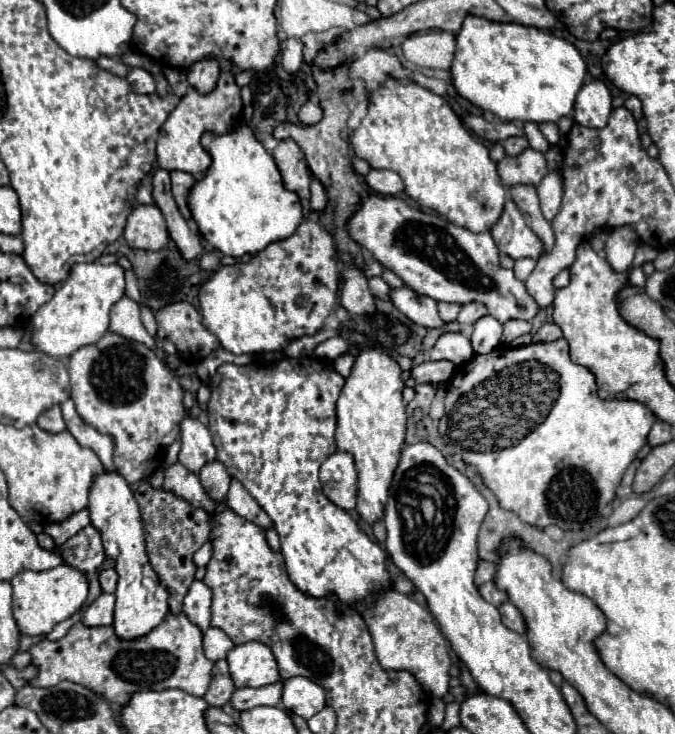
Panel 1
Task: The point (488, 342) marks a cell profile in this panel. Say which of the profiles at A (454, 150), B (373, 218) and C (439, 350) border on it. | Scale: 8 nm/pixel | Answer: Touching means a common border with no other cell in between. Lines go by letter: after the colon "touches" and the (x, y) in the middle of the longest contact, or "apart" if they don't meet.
A: apart
B: touches (495, 318)
C: touches (472, 346)

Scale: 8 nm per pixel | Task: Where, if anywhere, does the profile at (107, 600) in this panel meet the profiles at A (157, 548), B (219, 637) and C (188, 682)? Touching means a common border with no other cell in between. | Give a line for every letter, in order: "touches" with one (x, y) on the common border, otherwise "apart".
A: apart
B: apart
C: touches (94, 626)

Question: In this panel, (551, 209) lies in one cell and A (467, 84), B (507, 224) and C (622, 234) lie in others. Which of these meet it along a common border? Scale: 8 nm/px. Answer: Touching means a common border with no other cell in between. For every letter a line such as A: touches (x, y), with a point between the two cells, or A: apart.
A: apart
B: apart
C: apart

